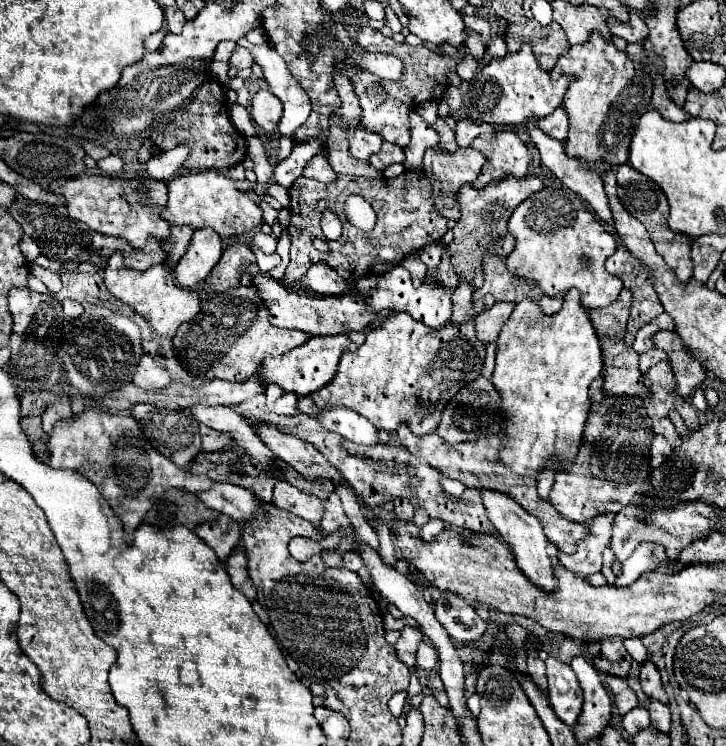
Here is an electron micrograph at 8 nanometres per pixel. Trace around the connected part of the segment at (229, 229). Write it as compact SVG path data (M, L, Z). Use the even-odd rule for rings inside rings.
M194 170L170 180L168 206L160 216L172 226L192 226L194 230L214 228L214 232L218 232L222 240L252 232L262 222L262 210L248 198L248 194L240 192L234 186L234 180L212 170Z

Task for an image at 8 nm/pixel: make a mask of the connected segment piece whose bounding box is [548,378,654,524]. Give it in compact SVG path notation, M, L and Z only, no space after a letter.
M602 378L590 386L592 410L584 428L584 438L578 458L568 474L558 472L550 502L570 522L590 522L600 510L614 510L618 514L624 506L634 502L634 496L646 488L650 476L650 444L654 438L650 418L644 412L642 400L636 396L606 396Z

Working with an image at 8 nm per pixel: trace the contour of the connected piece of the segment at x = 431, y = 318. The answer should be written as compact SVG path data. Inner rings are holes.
M386 272L380 276L378 290L368 298L368 306L372 310L378 310L378 298L382 308L392 310L404 310L412 314L418 322L424 322L432 330L440 330L450 322L452 314L452 302L446 288L440 288L436 284L422 284L422 288L416 288L410 294L392 294L392 274Z

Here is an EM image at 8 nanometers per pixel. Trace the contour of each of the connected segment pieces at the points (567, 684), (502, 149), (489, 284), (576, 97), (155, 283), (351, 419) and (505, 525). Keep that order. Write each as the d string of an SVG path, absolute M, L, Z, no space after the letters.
M546 658L546 678L550 708L572 728L582 710L582 688L574 670L556 658Z
M494 132L482 134L470 144L478 152L486 156L486 164L482 166L480 176L472 182L472 188L484 188L494 180L502 180L506 176L524 178L530 154L524 142L514 132Z
M486 254L484 262L482 262L482 270L484 270L484 286L482 290L486 294L492 294L496 298L496 302L514 302L518 304L524 298L532 298L542 310L544 314L552 316L562 308L562 298L564 296L556 296L556 300L546 298L538 286L534 286L532 282L524 282L516 276L512 276L506 270L506 262L494 254Z
M592 34L586 44L572 46L558 58L550 78L558 80L562 74L574 76L564 98L564 108L570 120L564 146L566 156L610 166L628 162L628 146L632 142L636 122L648 110L648 102L652 98L652 82L648 82L648 76L642 72L642 64L632 62L600 34Z
M116 252L106 262L104 284L106 284L106 288L110 290L110 294L114 298L118 298L120 302L128 304L132 310L136 310L136 314L146 318L150 328L154 332L158 332L160 336L172 338L182 322L190 322L200 312L200 298L198 298L198 294L194 294L192 290L176 286L174 278L172 278L172 272L166 266L162 266L162 264L150 266L144 272L128 270L128 268L124 268L122 254Z
M330 408L322 416L318 416L318 422L324 428L340 434L342 438L354 444L362 444L362 446L378 444L378 430L364 416L354 414L352 410Z
M482 490L482 500L484 500L490 522L496 526L502 540L508 542L520 572L526 578L530 578L530 582L536 588L540 588L544 594L556 592L556 578L554 578L554 572L552 572L552 562L550 562L550 558L546 554L548 540L544 536L544 530L542 530L542 524L538 522L538 518L534 518L524 508L520 508L520 504L516 500L512 500L510 496L496 494L494 490Z

